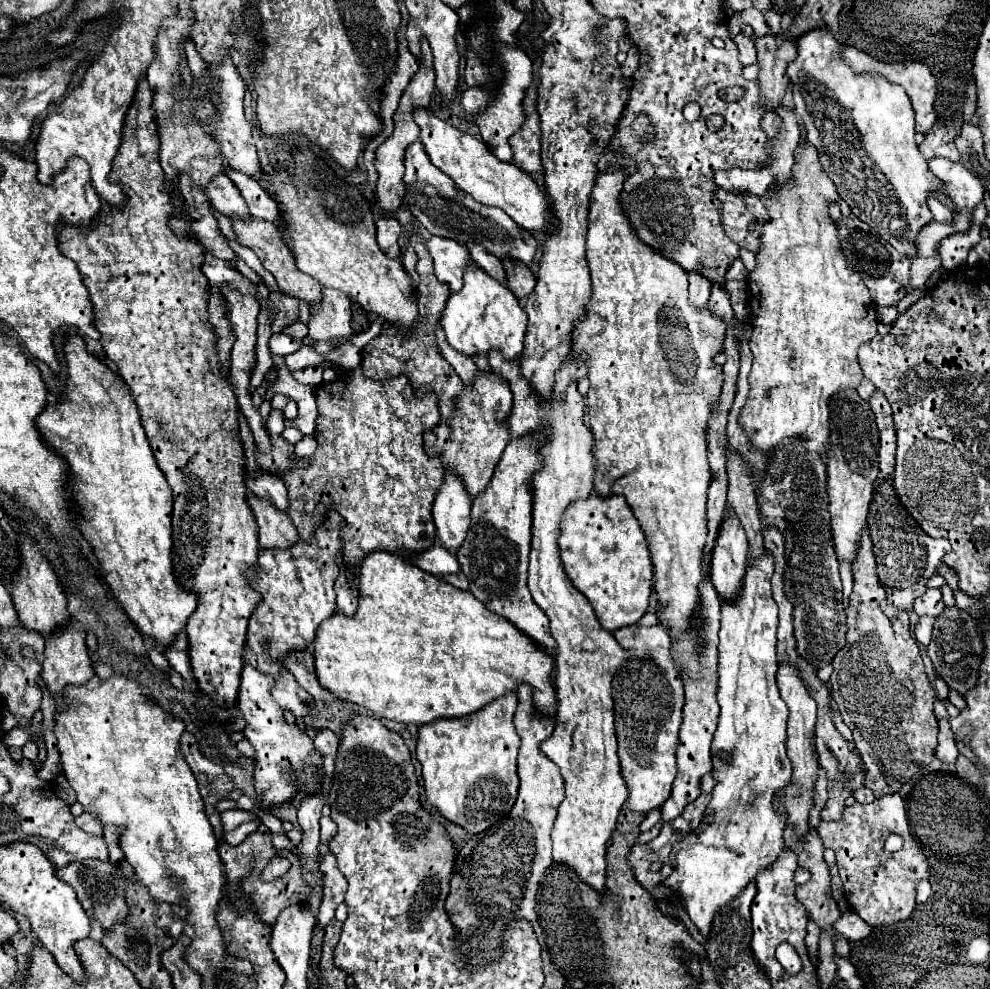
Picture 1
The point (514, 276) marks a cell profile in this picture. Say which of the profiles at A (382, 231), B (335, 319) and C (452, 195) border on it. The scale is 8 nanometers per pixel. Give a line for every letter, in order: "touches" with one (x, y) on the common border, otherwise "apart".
A: apart
B: apart
C: touches (518, 260)

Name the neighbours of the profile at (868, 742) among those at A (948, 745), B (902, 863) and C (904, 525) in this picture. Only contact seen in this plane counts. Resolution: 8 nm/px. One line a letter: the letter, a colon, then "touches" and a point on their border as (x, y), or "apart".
A: touches (937, 734)
B: touches (887, 793)
C: touches (878, 575)

